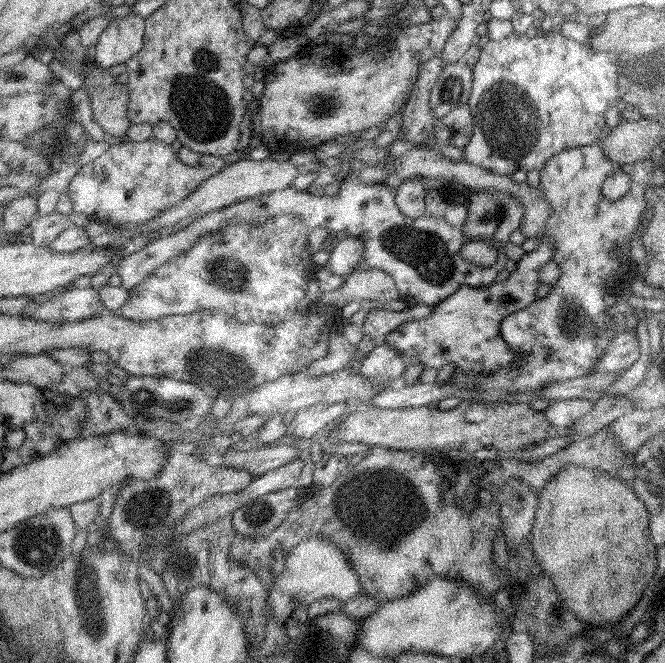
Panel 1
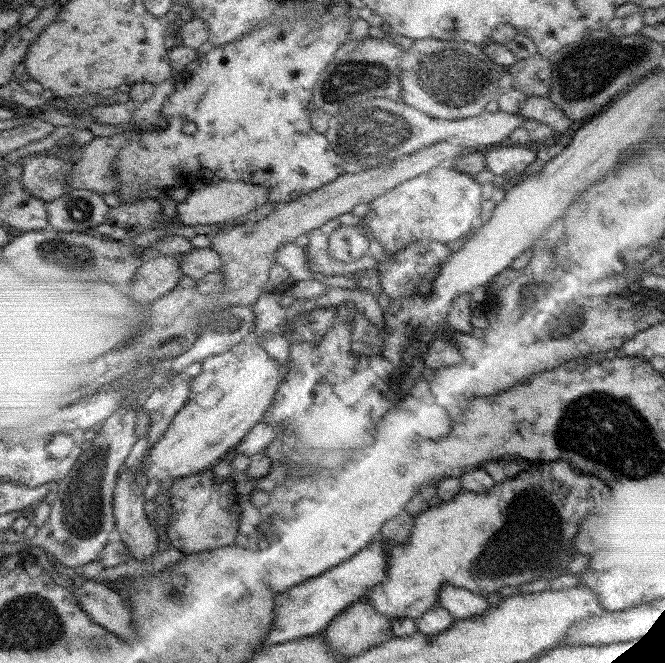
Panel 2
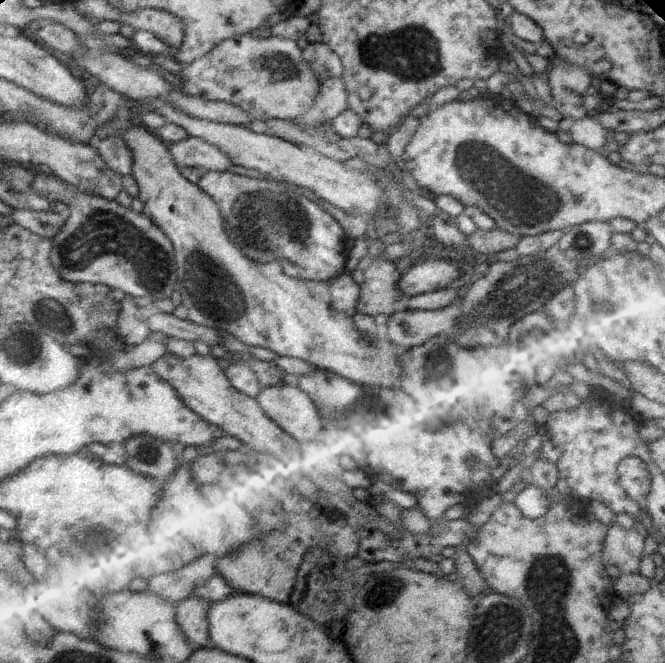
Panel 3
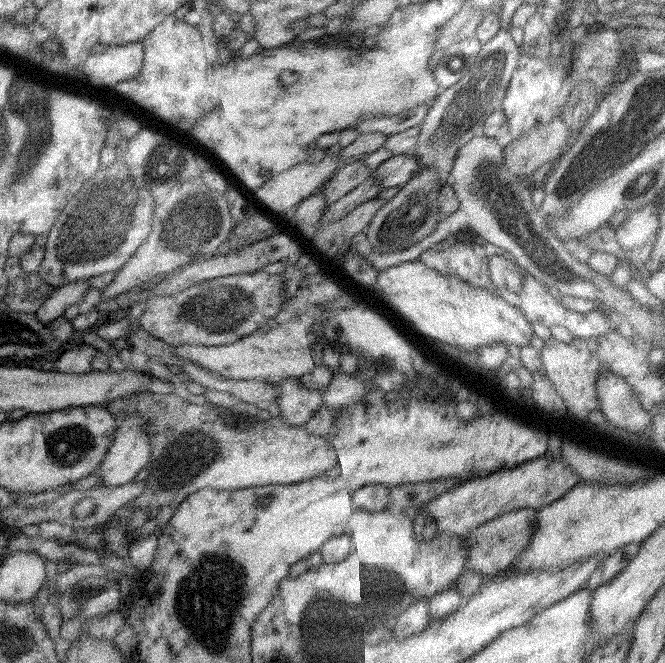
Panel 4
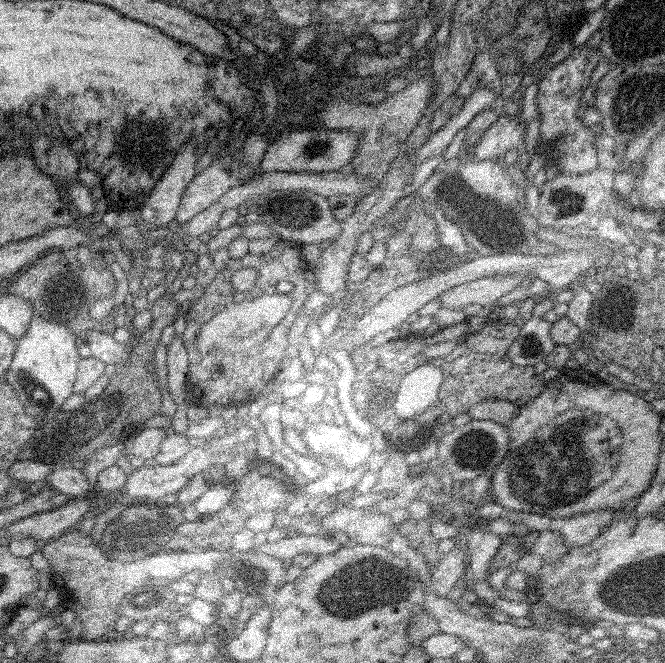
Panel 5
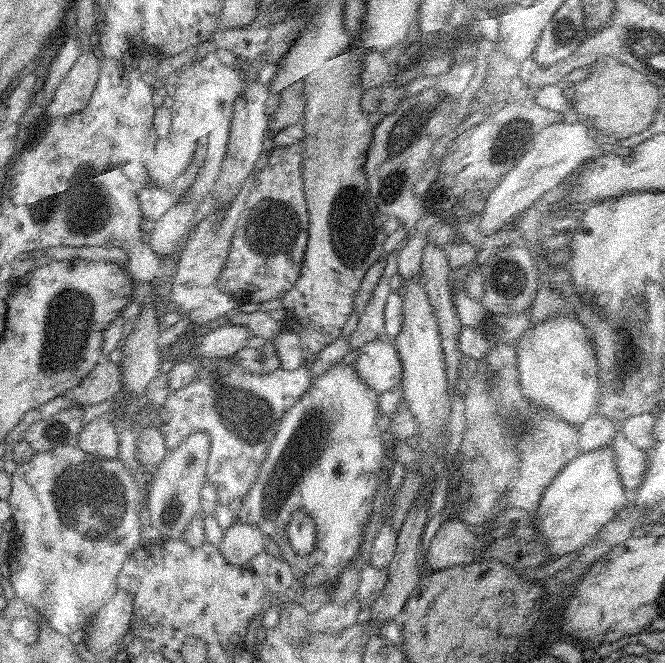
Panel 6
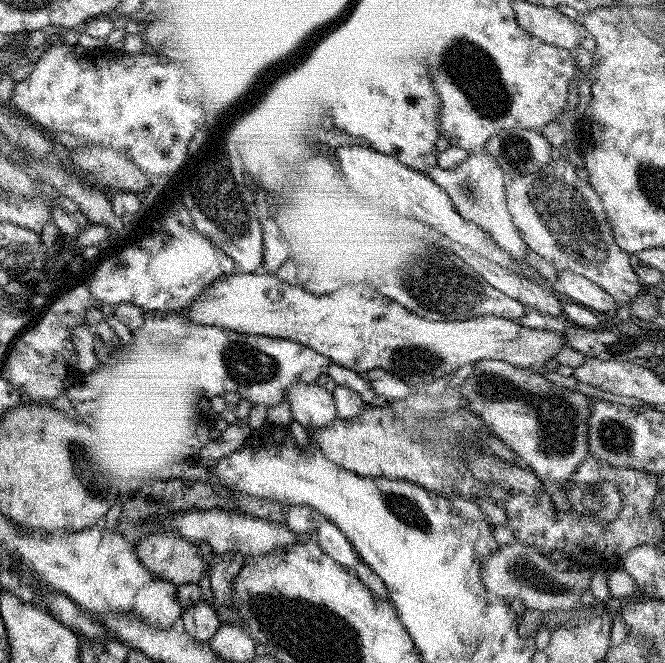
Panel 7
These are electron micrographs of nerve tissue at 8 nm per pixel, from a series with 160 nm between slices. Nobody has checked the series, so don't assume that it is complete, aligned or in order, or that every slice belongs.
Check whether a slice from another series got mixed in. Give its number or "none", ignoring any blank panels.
5

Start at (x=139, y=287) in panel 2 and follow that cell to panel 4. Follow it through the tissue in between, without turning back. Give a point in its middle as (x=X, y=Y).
(x=397, y=171)

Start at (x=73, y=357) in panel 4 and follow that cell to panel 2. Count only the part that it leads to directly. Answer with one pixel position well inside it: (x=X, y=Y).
(x=507, y=162)

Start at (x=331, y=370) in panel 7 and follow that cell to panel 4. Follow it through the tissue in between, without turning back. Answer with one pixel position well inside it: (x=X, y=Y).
(x=297, y=403)

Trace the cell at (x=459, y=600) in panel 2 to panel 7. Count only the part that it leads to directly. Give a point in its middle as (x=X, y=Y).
(x=231, y=644)

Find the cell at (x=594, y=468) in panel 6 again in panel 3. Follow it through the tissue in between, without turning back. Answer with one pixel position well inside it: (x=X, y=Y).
(x=272, y=637)

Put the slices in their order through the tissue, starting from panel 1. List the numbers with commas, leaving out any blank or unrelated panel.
1, 6, 3, 7, 4, 2

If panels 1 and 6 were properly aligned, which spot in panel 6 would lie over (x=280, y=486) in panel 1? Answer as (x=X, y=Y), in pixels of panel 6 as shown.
(x=466, y=290)

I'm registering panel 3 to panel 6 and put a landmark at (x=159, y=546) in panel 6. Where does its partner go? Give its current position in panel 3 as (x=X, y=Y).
(x=594, y=377)

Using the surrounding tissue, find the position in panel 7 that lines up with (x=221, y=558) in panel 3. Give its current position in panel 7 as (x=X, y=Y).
(x=232, y=574)

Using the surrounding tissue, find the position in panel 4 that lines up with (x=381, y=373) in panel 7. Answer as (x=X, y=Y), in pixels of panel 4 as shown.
(x=291, y=388)

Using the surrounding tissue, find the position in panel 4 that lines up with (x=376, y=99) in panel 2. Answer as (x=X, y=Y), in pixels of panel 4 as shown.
(x=162, y=208)

